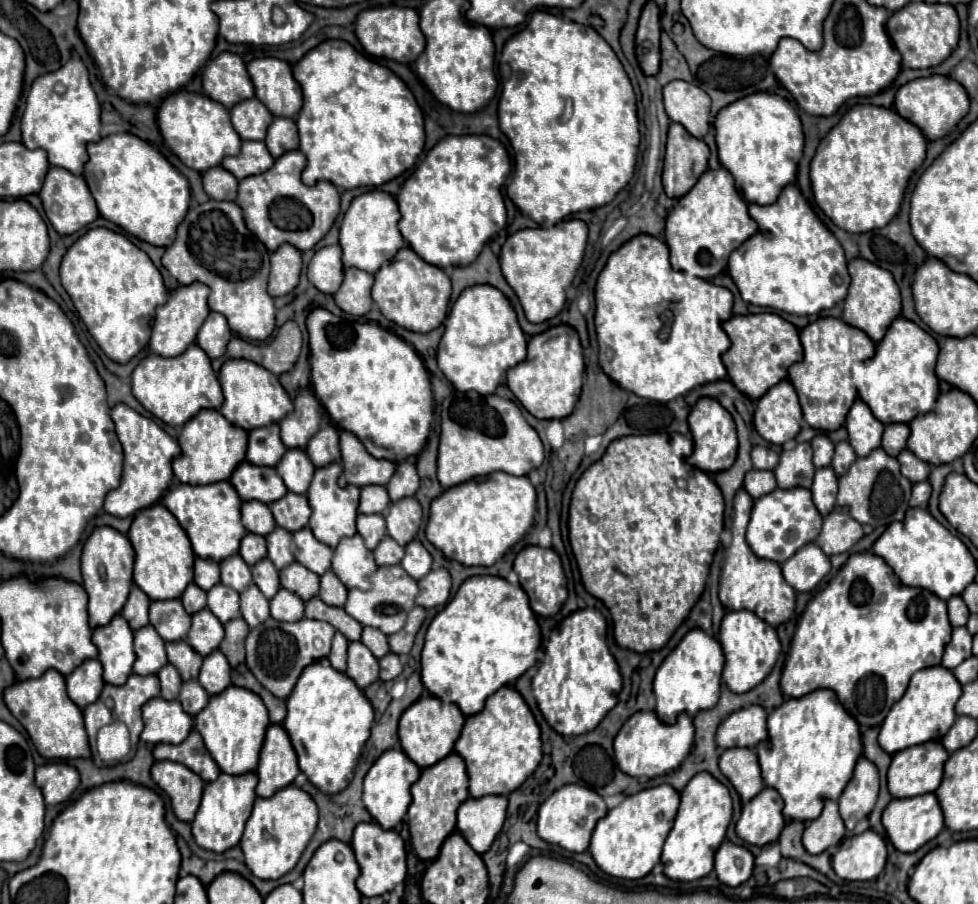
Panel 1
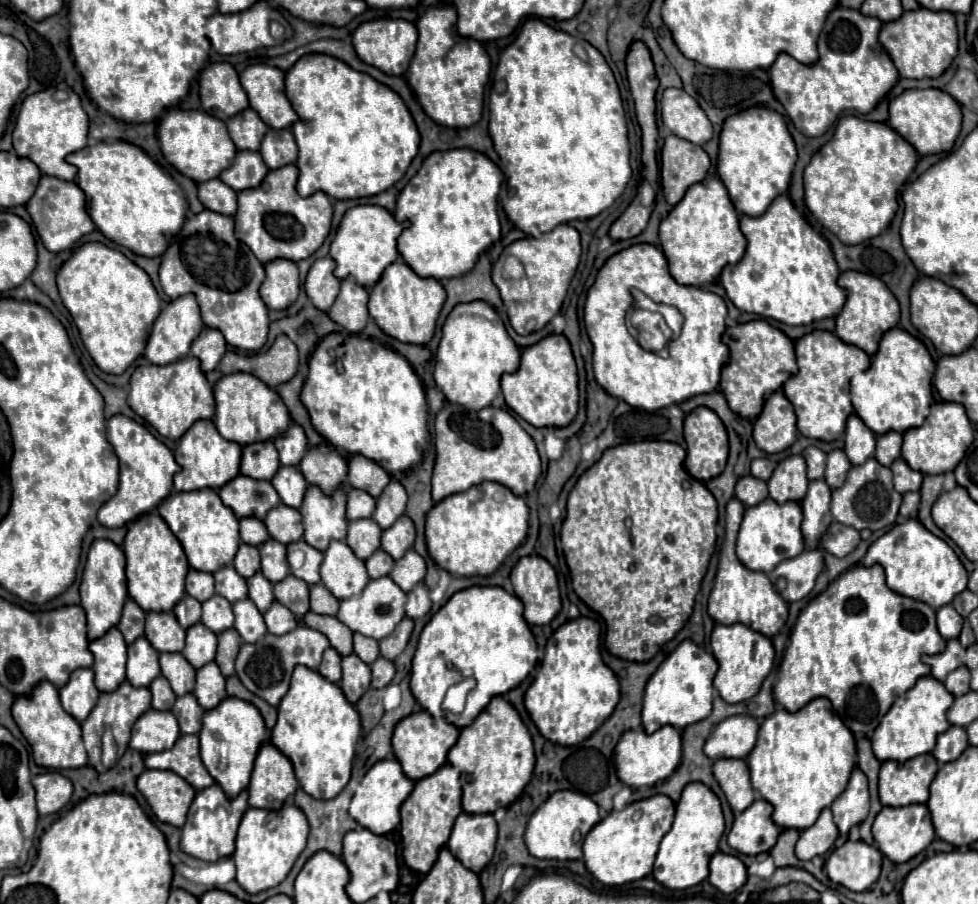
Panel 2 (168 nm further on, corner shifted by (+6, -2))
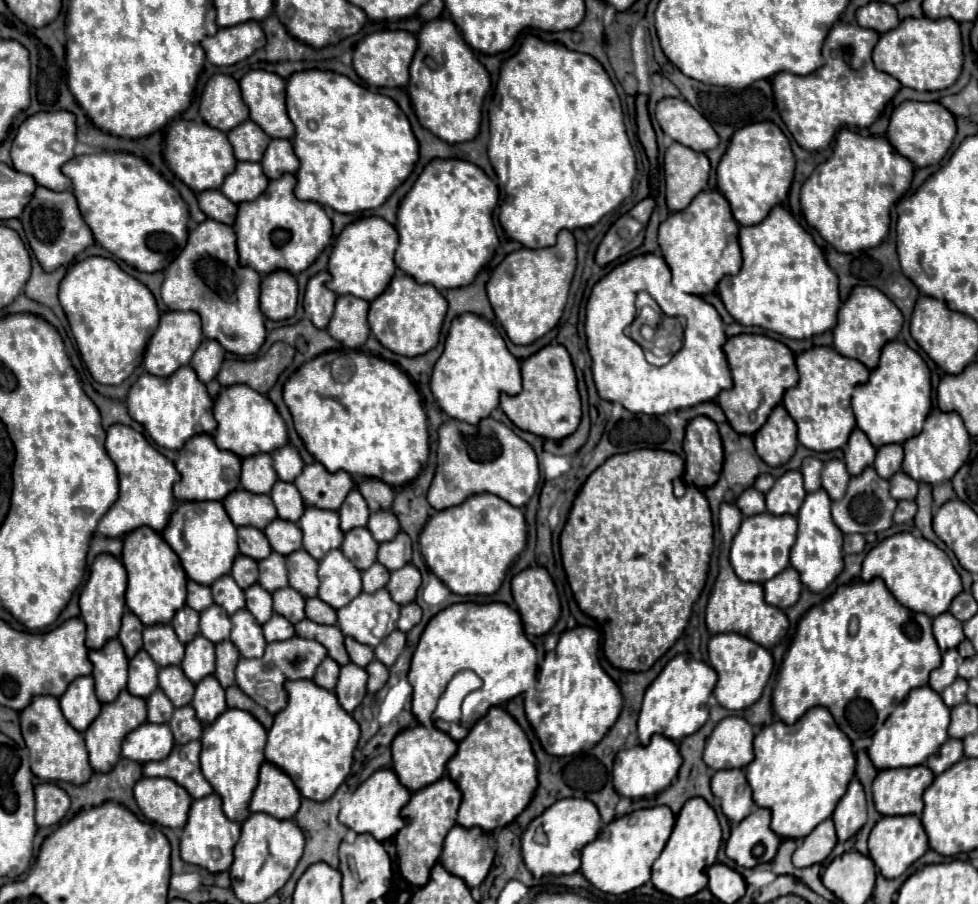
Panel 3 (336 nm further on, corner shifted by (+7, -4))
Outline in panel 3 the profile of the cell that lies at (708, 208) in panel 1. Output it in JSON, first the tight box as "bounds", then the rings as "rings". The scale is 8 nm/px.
{"bounds":[658,189,742,295],"rings":[[[718,189],[700,191],[686,209],[672,213],[660,223],[658,243],[672,271],[672,285],[684,293],[706,295],[716,289],[724,275],[736,275],[742,265],[738,229],[740,225],[734,221],[730,205]]]}

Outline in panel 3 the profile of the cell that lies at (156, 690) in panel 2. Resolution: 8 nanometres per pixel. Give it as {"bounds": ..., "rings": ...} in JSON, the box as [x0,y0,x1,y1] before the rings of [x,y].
{"bounds":[148,689,172,723],"rings":[[[156,689],[148,699],[148,721],[150,723],[168,723],[168,717],[172,717],[172,701],[166,697],[162,689]]]}

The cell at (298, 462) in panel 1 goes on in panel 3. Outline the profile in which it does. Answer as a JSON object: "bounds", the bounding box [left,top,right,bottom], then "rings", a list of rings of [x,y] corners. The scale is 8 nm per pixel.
{"bounds":[270,481,306,521],"rings":[[[276,481],[276,485],[270,491],[270,497],[278,509],[278,517],[284,517],[286,521],[298,521],[302,517],[306,505],[294,483]]]}

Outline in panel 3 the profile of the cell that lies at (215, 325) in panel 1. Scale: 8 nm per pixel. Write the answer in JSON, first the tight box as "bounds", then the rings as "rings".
{"bounds":[190,339,224,383],"rings":[[[204,339],[200,343],[200,347],[196,349],[190,365],[192,365],[192,369],[196,369],[200,381],[208,383],[220,371],[222,359],[224,359],[222,345],[218,341],[214,341],[214,339]]]}

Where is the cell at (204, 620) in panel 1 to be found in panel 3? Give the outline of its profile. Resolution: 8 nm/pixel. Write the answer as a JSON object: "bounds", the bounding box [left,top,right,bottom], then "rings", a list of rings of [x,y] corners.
{"bounds":[180,635,214,683],"rings":[[[196,635],[190,643],[186,643],[186,655],[180,663],[186,677],[192,683],[198,683],[206,675],[212,675],[214,669],[214,643],[202,635]]]}

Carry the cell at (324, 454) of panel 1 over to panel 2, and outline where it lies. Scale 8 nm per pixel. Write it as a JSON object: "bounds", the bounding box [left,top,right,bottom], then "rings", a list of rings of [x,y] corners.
{"bounds":[299,445,347,495],"rings":[[[319,445],[307,451],[299,471],[309,485],[317,485],[325,495],[333,495],[339,485],[345,485],[347,461],[337,449]]]}

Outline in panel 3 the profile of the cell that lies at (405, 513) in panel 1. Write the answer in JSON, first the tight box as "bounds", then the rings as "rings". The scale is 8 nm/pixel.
{"bounds":[378,531,412,571],"rings":[[[400,531],[392,541],[380,543],[378,561],[390,571],[404,567],[406,563],[410,563],[410,559],[412,559],[412,541],[404,531]]]}

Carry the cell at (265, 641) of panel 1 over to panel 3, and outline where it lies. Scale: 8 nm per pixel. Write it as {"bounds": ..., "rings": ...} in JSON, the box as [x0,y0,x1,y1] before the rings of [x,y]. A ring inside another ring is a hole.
{"bounds":[236,637,328,713],"rings":[[[292,637],[292,639],[286,639],[286,641],[276,641],[276,643],[268,643],[266,651],[264,651],[264,657],[260,659],[246,659],[246,657],[240,657],[238,665],[236,665],[236,685],[248,693],[248,697],[252,697],[258,705],[264,705],[270,713],[278,713],[280,709],[284,709],[288,697],[284,693],[284,681],[286,679],[312,679],[318,665],[322,663],[322,659],[328,655],[326,647],[320,645],[318,641],[314,639],[302,639],[302,637]],[[260,681],[272,681],[278,689],[278,699],[276,701],[266,701],[258,695],[256,691],[256,685]]]}

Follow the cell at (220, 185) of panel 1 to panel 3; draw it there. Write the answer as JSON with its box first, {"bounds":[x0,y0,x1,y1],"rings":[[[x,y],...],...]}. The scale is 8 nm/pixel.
{"bounds":[198,189,236,225],"rings":[[[206,189],[198,193],[198,203],[200,209],[206,213],[206,217],[214,221],[232,225],[236,219],[236,205],[228,201],[228,197],[224,197],[224,193],[220,193],[218,189]]]}

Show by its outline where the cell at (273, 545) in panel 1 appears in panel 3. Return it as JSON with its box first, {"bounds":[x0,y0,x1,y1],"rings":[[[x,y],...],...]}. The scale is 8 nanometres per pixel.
{"bounds":[258,551,288,593],"rings":[[[272,551],[270,557],[262,559],[258,563],[260,567],[260,577],[258,577],[258,583],[268,589],[270,593],[276,591],[276,589],[282,589],[282,587],[288,587],[288,569],[286,569],[286,561],[284,561],[284,555]]]}

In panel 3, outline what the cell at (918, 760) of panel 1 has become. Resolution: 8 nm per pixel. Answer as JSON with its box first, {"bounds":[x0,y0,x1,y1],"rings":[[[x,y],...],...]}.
{"bounds":[872,765,934,815],"rings":[[[926,765],[904,769],[882,769],[872,785],[874,805],[880,815],[918,815],[924,809],[922,793],[934,773]]]}

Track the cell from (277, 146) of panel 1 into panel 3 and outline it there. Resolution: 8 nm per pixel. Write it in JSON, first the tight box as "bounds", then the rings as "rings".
{"bounds":[262,139,298,179],"rings":[[[272,139],[264,153],[262,169],[268,179],[276,179],[284,173],[296,173],[298,157],[294,155],[292,143],[288,139]]]}

